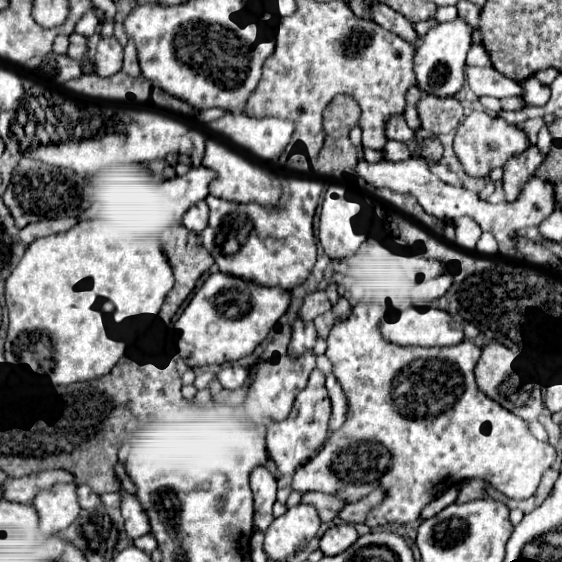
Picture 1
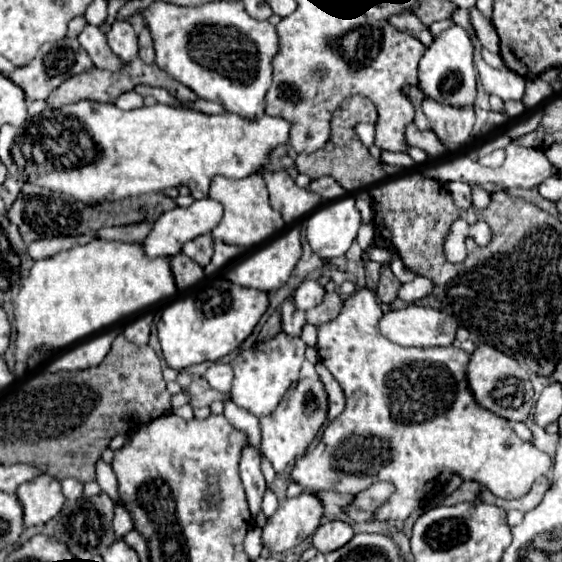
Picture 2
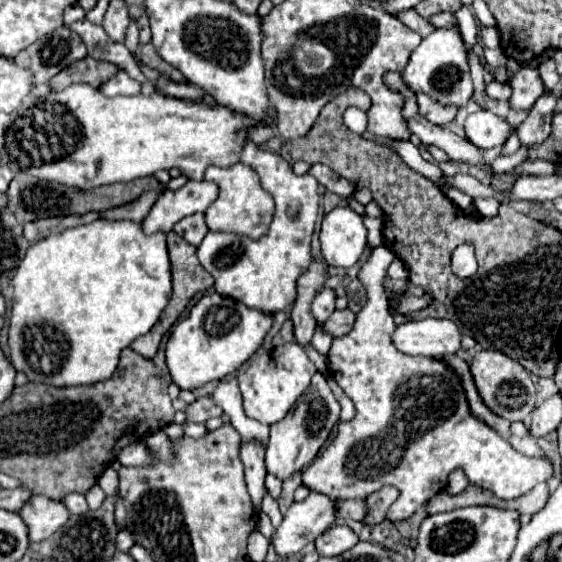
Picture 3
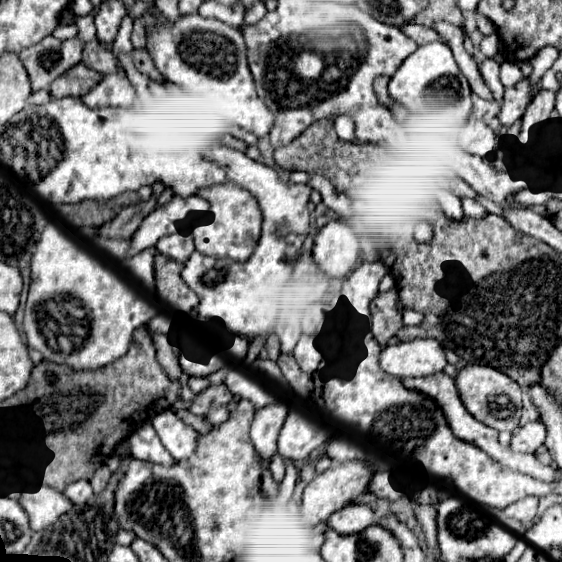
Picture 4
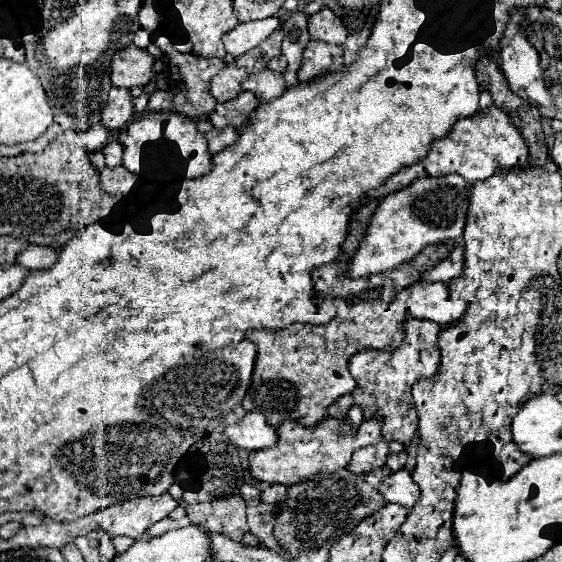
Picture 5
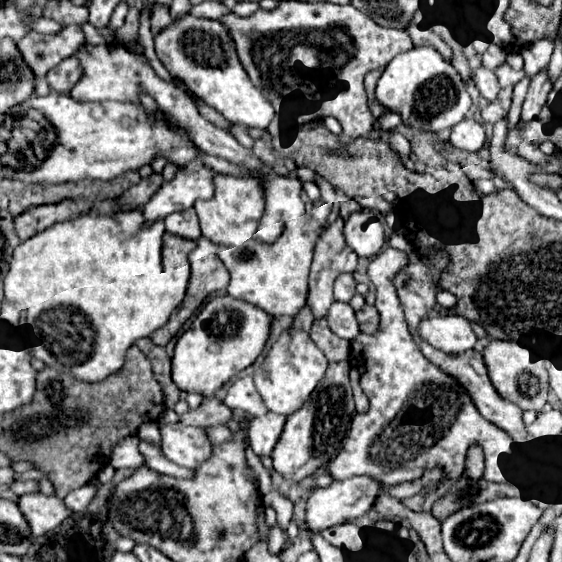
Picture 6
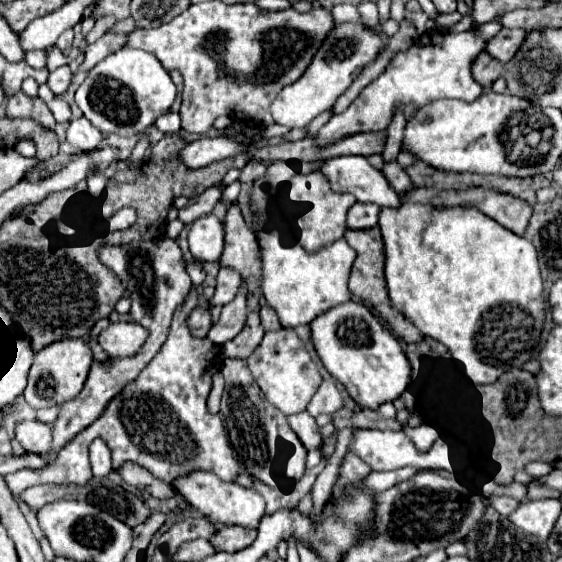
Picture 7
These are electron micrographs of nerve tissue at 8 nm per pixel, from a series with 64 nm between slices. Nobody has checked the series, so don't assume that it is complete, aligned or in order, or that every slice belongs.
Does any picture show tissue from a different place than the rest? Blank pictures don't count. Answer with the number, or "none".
5

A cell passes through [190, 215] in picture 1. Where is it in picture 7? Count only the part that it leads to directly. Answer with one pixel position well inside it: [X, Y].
[363, 216]

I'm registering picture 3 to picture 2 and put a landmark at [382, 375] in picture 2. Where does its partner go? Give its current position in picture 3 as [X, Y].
[388, 386]

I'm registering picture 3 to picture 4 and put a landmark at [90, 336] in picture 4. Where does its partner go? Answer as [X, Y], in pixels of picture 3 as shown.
[75, 354]

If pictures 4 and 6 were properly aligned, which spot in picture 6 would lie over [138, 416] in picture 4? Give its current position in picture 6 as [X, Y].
[141, 425]

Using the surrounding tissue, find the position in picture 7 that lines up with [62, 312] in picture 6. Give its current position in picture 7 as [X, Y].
[513, 316]

